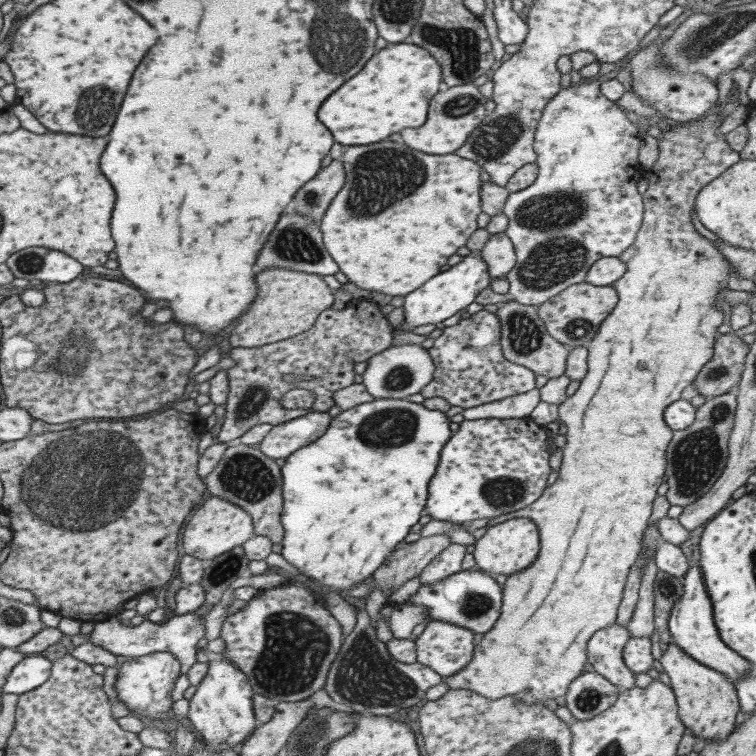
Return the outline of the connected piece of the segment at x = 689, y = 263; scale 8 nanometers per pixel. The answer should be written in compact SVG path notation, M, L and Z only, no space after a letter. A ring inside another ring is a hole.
M716 102L712 108L707 109L697 121L688 120L683 125L671 127L670 131L663 132L663 137L657 139L658 157L649 170L644 170L643 178L648 178L648 188L641 194L643 204L642 221L637 229L634 241L620 255L619 260L626 264L625 272L621 278L615 280L611 286L617 293L618 299L613 310L604 318L597 332L587 344L586 373L580 380L579 386L573 395L565 398L565 401L557 405L557 420L565 424L565 446L561 448L561 466L557 472L557 478L551 486L546 487L540 498L534 500L526 508L501 514L491 518L485 528L491 527L511 518L528 518L535 524L538 530L539 549L535 560L527 568L510 574L505 579L502 588L502 599L500 613L493 626L483 633L479 643L473 647L471 660L452 676L442 678L449 689L469 689L485 698L497 700L501 696L513 694L515 699L523 702L543 702L547 698L563 696L569 684L580 676L586 662L586 642L596 634L600 628L611 626L616 620L616 610L620 600L629 569L634 565L641 549L641 537L648 526L648 520L652 511L652 502L655 500L657 488L662 484L661 478L665 476L665 452L671 441L673 432L663 421L663 412L669 404L680 400L679 394L685 386L692 384L699 369L710 359L714 338L718 332L716 328L723 322L722 306L716 302L716 294L727 287L729 262L722 254L713 247L710 240L701 237L693 225L691 225L691 212L694 210L697 193L708 182L717 178L726 168L735 164L740 158L737 152L731 150L724 141L724 135L715 135L715 130L721 124L717 117L719 103Z

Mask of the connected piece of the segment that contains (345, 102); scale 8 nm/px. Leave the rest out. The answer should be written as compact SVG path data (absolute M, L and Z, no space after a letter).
M391 44L379 50L371 60L337 88L317 110L321 124L333 134L333 140L347 146L373 144L403 128L417 128L425 122L427 104L441 82L439 64L414 44Z

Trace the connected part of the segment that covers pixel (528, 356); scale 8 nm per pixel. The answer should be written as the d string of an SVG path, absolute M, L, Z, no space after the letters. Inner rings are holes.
M513 300L503 302L494 315L500 324L500 349L505 360L519 364L537 376L553 379L564 374L569 348L547 334L537 314L536 306L519 304Z

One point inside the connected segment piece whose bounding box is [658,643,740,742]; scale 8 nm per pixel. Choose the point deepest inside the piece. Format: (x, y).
(707, 703)

